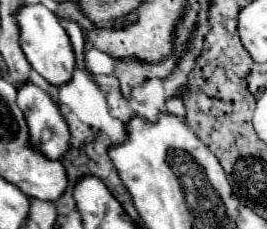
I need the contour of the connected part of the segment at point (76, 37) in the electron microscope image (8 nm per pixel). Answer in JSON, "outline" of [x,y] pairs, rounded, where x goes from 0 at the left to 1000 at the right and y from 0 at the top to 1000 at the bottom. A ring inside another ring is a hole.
{"outline":[[[270,92],[270,100],[262,100],[262,127],[255,127],[255,135],[262,135],[255,153],[262,153],[262,179],[270,179],[270,201],[281,227],[281,245],[288,253],[285,271],[292,297],[307,301],[307,310],[315,310],[315,319],[322,319],[322,328],[330,328],[330,336],[337,336],[337,345],[352,354],[352,328],[345,328],[345,319],[330,319],[315,288],[322,227],[318,153],[311,131],[292,118],[292,100],[277,100],[277,92]]]}

